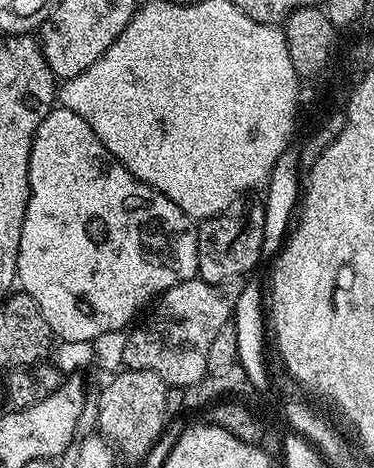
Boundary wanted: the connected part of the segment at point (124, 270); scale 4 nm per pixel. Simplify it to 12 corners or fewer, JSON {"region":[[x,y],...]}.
{"region":[[54,108],[16,277],[95,343],[197,277],[193,219]]}

